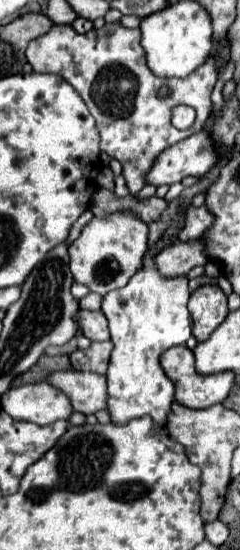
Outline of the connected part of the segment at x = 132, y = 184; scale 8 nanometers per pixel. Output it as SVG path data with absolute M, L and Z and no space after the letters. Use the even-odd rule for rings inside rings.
M108 23L102 29L92 29L84 35L76 33L70 25L52 25L50 31L56 31L56 33L46 33L30 41L26 49L28 63L32 65L36 73L54 73L54 75L64 77L78 91L90 115L96 119L96 127L100 133L100 149L122 163L122 175L126 177L126 185L130 193L136 195L146 185L146 175L152 169L156 157L170 145L178 143L180 139L186 139L190 133L196 133L198 129L204 127L208 115L212 113L210 93L218 77L214 59L210 57L210 61L206 61L206 65L202 65L198 73L192 73L190 77L186 77L186 81L162 81L160 77L154 77L150 69L146 69L146 59L142 57L142 47L138 45L138 29L124 29L118 23ZM162 85L170 89L166 97L158 95L158 89ZM176 105L190 105L196 109L196 121L188 131L178 131L170 123L170 113Z

